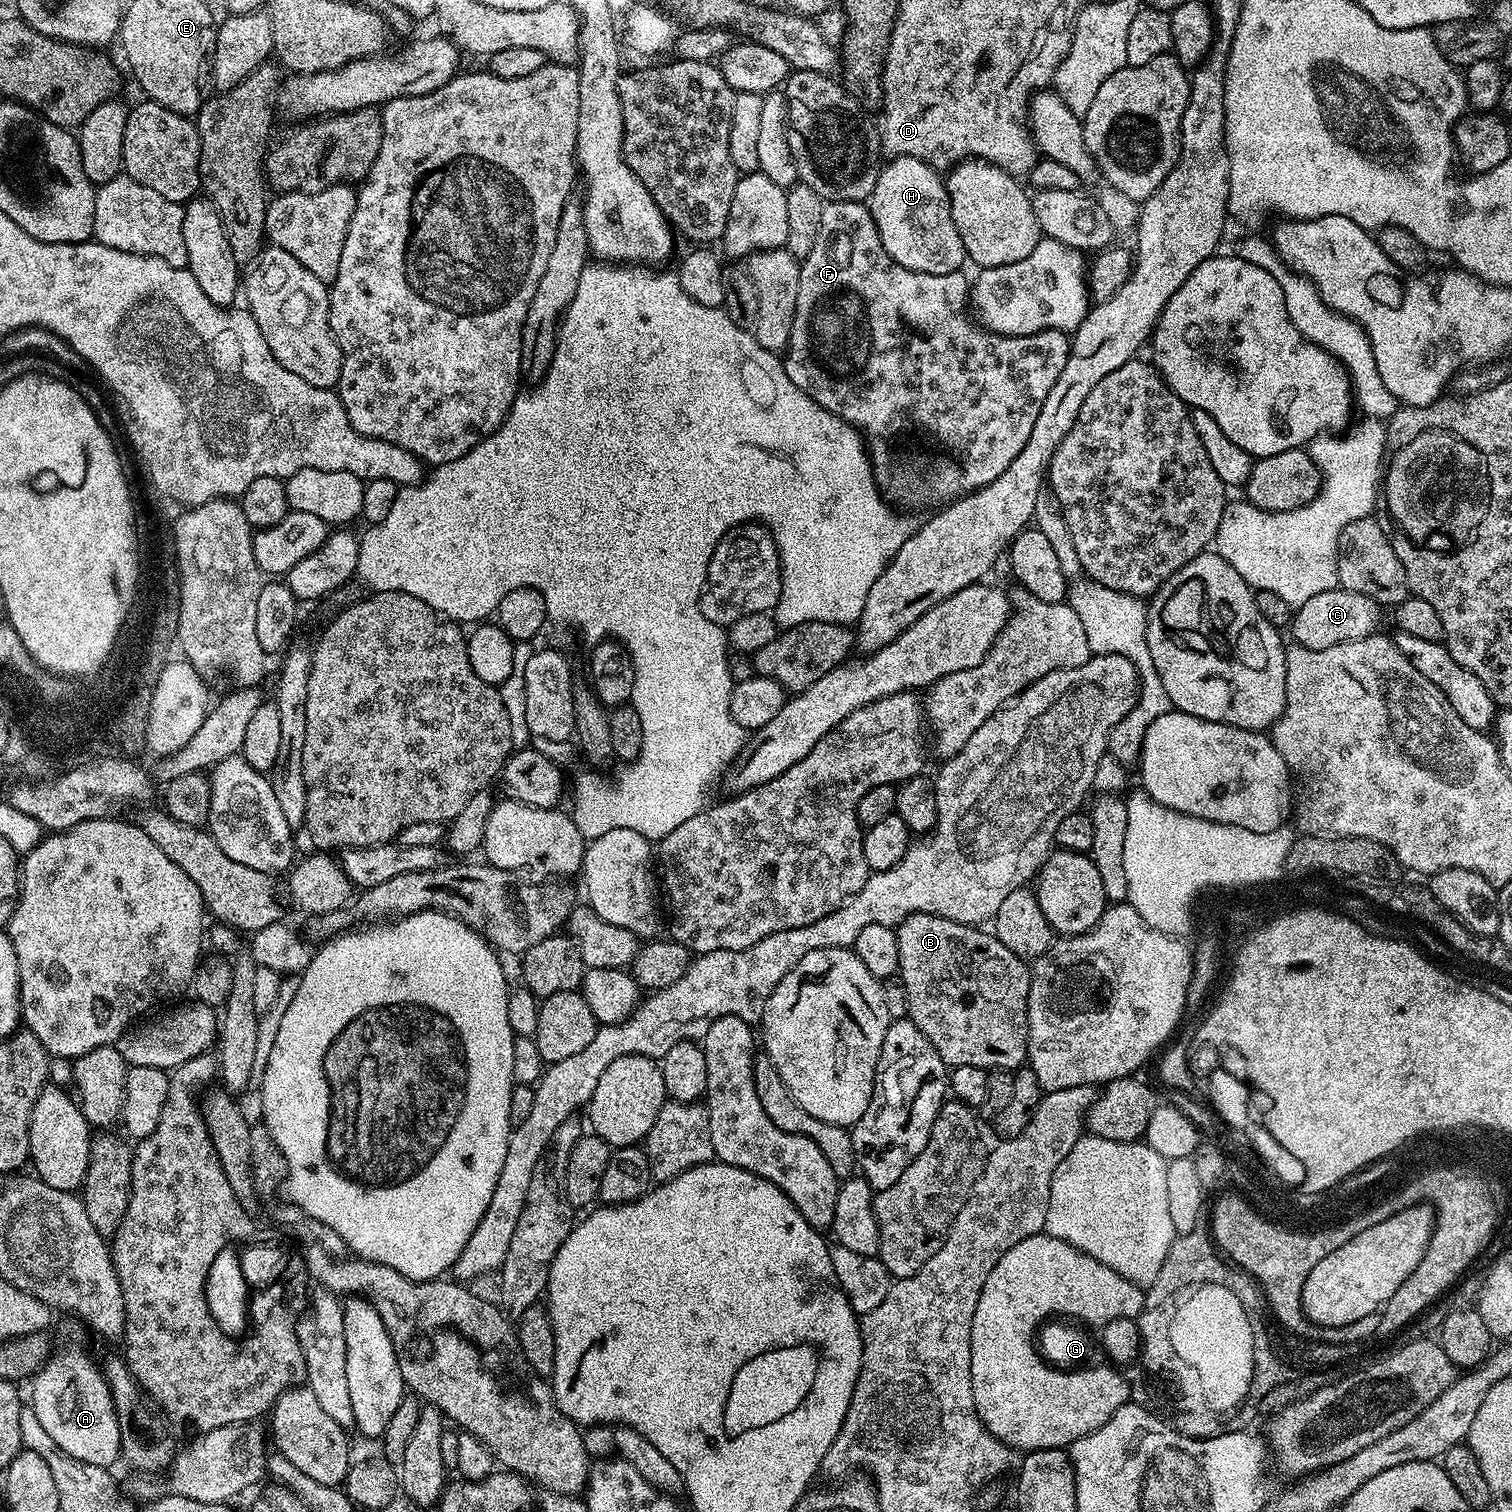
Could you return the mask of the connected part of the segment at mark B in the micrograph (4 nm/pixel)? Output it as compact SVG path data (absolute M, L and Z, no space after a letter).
M915 912L910 914L901 924L897 924L896 937L898 938L898 960L900 962L900 970L898 973L899 983L903 984L906 990L906 1002L908 1003L908 1015L907 1019L914 1022L914 1026L918 1026L918 1030L922 1030L922 1034L926 1034L926 1038L930 1038L930 1042L938 1050L938 1054L943 1058L945 1064L952 1068L958 1066L978 1066L979 1068L987 1068L989 1070L1015 1070L1027 1061L1028 1058L1028 995L1030 994L1030 978L1032 977L1031 967L1020 956L1016 956L1006 946L1002 946L1002 942L991 931L983 932L985 929L980 926L973 926L970 924L960 924L956 920L950 918L942 918L941 916L935 916L934 914L926 914L925 912Z

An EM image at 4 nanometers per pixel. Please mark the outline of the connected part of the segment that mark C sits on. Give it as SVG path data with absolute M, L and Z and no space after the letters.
M1342 587L1322 590L1322 594L1314 594L1307 602L1302 602L1293 611L1290 633L1297 645L1310 650L1326 650L1329 646L1338 646L1342 642L1354 642L1373 635L1380 624L1381 605L1366 594L1358 594L1354 590Z

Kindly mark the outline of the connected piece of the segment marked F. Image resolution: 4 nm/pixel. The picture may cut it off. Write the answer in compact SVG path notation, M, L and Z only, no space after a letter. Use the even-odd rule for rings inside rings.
M834 200L834 201L831 201L831 202L828 202L828 203L825 203L825 206L824 206L824 209L823 209L823 210L822 210L822 226L821 226L821 227L820 227L820 229L819 229L819 230L818 230L818 238L817 238L817 239L816 239L816 241L815 241L815 242L814 242L814 246L813 246L813 247L812 247L812 249L811 249L811 250L810 250L810 254L809 254L809 255L808 255L808 256L805 256L805 257L803 257L803 260L802 260L802 263L801 263L801 265L800 265L800 281L799 281L799 282L798 282L798 302L797 302L797 303L796 303L796 309L795 309L795 310L794 310L794 326L793 326L793 327L792 327L792 329L791 329L791 330L790 330L790 342L789 342L789 343L788 343L788 347L787 347L787 349L786 349L786 351L785 351L785 352L784 352L784 353L783 353L783 356L782 356L782 359L783 359L783 361L784 361L784 369L785 369L785 370L786 370L786 374L787 374L787 375L788 375L788 377L789 377L789 378L790 378L790 382L794 382L794 386L798 386L798 390L802 390L802 391L803 391L803 392L804 392L804 393L806 393L806 395L807 395L807 396L809 396L809 398L811 398L811 399L812 399L812 400L813 400L813 401L814 401L814 402L818 402L818 406L822 406L822 407L823 407L823 408L825 408L825 409L826 409L826 410L830 410L830 414L834 414L834 415L835 415L835 416L840 416L840 417L842 417L842 418L843 418L843 419L844 419L844 420L845 420L845 421L846 421L846 423L848 423L848 424L851 424L851 425L852 425L852 427L853 427L853 428L855 428L855 429L857 429L857 430L859 430L859 431L860 431L860 432L861 432L861 433L863 433L863 435L864 435L864 436L865 436L865 437L867 437L867 439L868 439L868 440L869 440L869 441L870 441L870 463L871 463L871 466L872 466L872 475L873 475L873 476L875 476L875 478L876 478L876 487L877 487L877 488L879 488L879 489L880 489L880 491L881 491L881 493L882 493L882 495L883 495L883 497L884 497L884 499L885 499L885 500L887 500L887 501L889 501L889 502L897 502L897 501L896 501L896 500L905 500L905 502L906 502L906 503L908 503L908 504L924 504L924 503L926 503L926 502L927 502L927 500L932 500L932 499L934 499L934 498L935 498L935 496L948 496L948 497L947 497L947 498L959 498L959 497L961 497L961 496L963 496L963 495L965 495L965 494L967 494L967 493L969 493L969 492L973 492L973 491L975 491L975 490L976 490L976 489L977 489L977 488L981 488L981 487L982 487L982 486L986 486L986 485L987 485L987 484L989 484L989 483L990 483L990 482L994 482L994 478L998 478L998 477L999 477L999 476L1000 476L1000 475L1001 475L1001 474L1003 474L1003 472L1004 472L1004 471L1005 471L1005 470L1006 470L1006 466L1010 466L1010 462L1014 462L1014 458L1018 458L1018 454L1022 454L1022 450L1023 450L1023 449L1024 449L1024 447L1025 447L1025 446L1026 446L1026 442L1027 442L1027 441L1028 441L1028 439L1029 439L1029 438L1030 438L1030 430L1034 430L1034 422L1035 422L1035 421L1036 421L1036 420L1037 420L1037 419L1038 419L1038 410L1042 410L1042 402L1046 402L1046 394L1050 394L1050 390L1051 390L1051 389L1052 389L1052 387L1053 387L1053 386L1054 386L1054 382L1058 382L1058 378L1059 378L1059 377L1060 377L1060 375L1061 375L1061 374L1062 374L1062 370L1063 370L1063 369L1064 369L1064 367L1065 367L1065 366L1066 366L1066 362L1067 362L1067 361L1068 361L1068 354L1069 354L1069 351L1070 351L1070 340L1069 340L1069 337L1068 337L1068 336L1067 336L1067 335L1065 335L1065 333L1063 333L1063 332L1058 332L1058 331L1056 331L1056 329L1055 329L1055 328L1045 328L1045 329L1044 329L1044 331L1043 331L1043 332L1041 332L1041 333L1039 333L1039 336L1038 336L1038 340L1041 340L1041 344L1040 344L1040 348L1039 348L1039 346L1038 346L1038 345L1036 345L1036 344L1032 344L1032 343L1036 343L1036 342L1028 342L1028 343L1026 343L1026 340L1025 340L1025 337L1022 337L1022 336L1002 336L1002 335L1000 335L1000 333L998 333L998 332L990 332L990 331L987 331L987 330L985 330L985 329L984 329L984 328L983 328L983 327L980 327L980 326L975 326L975 327L976 327L976 328L968 328L968 322L967 322L967 320L966 320L966 316L965 316L965 314L964 314L964 304L965 304L965 308L966 308L966 303L967 303L967 302L968 302L968 301L969 301L969 298L970 298L970 280L969 280L969 277L967 277L967 278L966 278L966 277L964 277L964 275L965 275L965 273L964 273L964 272L963 272L963 271L959 271L959 272L951 272L951 273L950 273L950 274L926 274L926 273L925 273L925 272L915 272L915 271L914 271L914 270L910 270L910 269L909 269L909 268L907 268L907 267L906 267L906 266L902 266L902 265L901 265L901 264L899 264L899 263L898 263L898 262L894 262L894 258L890 258L890 254L886 254L886 246L882 246L882 238L881 238L881 237L880 237L880 235L879 235L879 234L878 234L878 226L874 226L874 218L873 218L873 217L872 217L872 215L871 215L871 214L870 214L870 210L869 210L869 209L868 209L868 206L867 206L867 203L864 203L864 202L861 202L861 201L859 201L859 200ZM907 424L912 424L912 436L913 436L913 438L914 438L914 439L916 439L916 440L917 440L917 442L918 442L918 443L920 443L920 444L929 444L929 446L930 446L930 447L932 447L932 448L941 448L941 450L942 450L942 451L944 451L944 452L928 452L928 453L926 453L926 454L925 454L925 456L924 456L924 465L922 465L922 466L921 466L921 468L908 468L908 469L906 469L906 470L905 470L905 472L904 472L904 464L903 464L903 462L902 462L902 461L900 461L900 460L896 460L896 461L894 461L894 462L893 462L893 464L892 464L892 447L894 447L894 446L895 446L895 444L896 444L896 439L898 439L898 438L899 438L899 436L900 436L900 435L902 435L902 434L903 434L903 432L904 432L904 427L906 427L906 426L907 426Z

